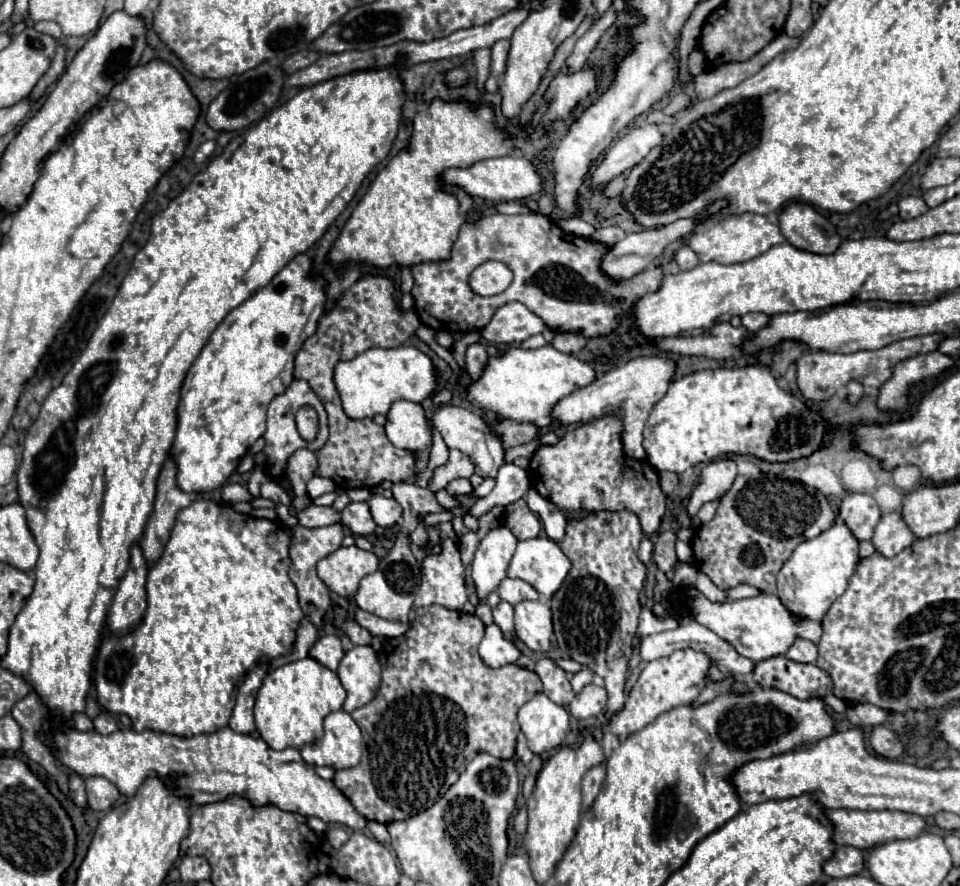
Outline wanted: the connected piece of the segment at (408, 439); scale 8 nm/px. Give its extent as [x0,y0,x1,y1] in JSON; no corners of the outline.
[385,402,433,452]

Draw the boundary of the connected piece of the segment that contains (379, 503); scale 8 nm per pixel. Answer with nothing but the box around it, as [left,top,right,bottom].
[369,494,403,528]

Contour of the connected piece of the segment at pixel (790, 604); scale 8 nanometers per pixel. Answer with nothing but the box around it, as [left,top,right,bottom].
[777,520,859,620]

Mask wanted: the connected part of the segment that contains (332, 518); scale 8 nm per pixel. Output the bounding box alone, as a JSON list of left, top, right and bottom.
[297,504,341,528]

